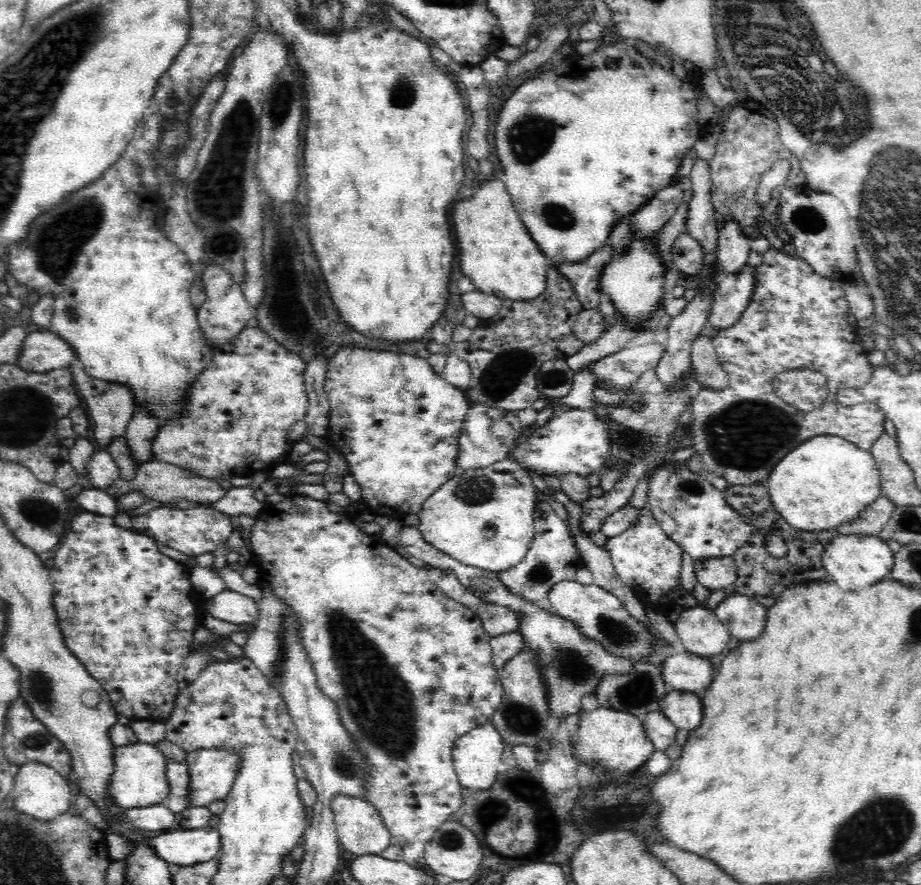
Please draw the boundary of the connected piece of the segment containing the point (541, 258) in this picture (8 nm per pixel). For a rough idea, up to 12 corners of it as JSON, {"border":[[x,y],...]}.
{"border":[[504,182],[456,204],[462,272],[503,300],[545,293],[549,258]]}

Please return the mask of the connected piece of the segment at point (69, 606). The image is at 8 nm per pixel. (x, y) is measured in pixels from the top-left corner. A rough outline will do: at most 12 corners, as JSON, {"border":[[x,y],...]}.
{"border":[[79,509],[65,645],[118,714],[165,722],[206,603],[189,567]]}

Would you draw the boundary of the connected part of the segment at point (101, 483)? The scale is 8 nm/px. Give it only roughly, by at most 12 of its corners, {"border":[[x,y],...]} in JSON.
{"border":[[98,448],[86,464],[95,489],[120,479],[120,468],[106,449]]}

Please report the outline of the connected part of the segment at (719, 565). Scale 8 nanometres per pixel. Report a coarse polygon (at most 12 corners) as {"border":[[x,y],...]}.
{"border":[[730,556],[695,562],[695,576],[711,591],[738,580]]}

